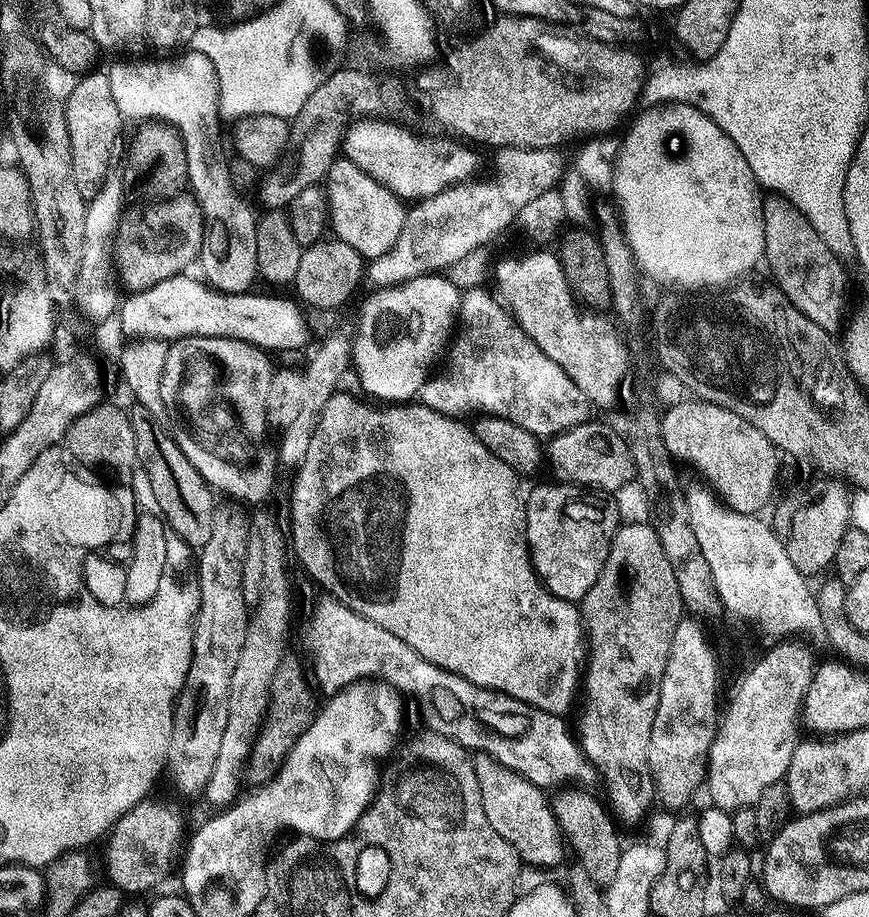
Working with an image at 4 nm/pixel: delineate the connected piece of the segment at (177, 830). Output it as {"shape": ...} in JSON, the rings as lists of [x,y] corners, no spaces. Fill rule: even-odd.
{"shape":[[[145,798],[139,800],[127,814],[120,820],[116,821],[110,829],[110,835],[107,837],[108,840],[108,874],[112,878],[111,883],[115,887],[119,888],[121,892],[125,894],[131,894],[131,892],[148,892],[151,888],[156,888],[168,875],[172,872],[172,863],[177,863],[178,857],[181,855],[182,849],[186,844],[186,832],[184,836],[184,812],[175,804],[172,800],[152,800],[153,798]]]}

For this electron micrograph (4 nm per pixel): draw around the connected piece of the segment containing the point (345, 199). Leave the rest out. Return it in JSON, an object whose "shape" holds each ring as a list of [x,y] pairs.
{"shape":[[[345,158],[335,160],[326,177],[326,195],[330,228],[335,239],[346,242],[346,246],[354,246],[354,250],[358,250],[365,261],[386,254],[394,242],[398,242],[398,234],[402,234],[405,205],[386,186],[380,185],[354,162]]]}

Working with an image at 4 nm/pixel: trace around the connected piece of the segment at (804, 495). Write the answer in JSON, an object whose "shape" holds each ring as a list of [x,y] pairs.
{"shape":[[[840,478],[820,479],[824,480],[806,485],[801,492],[790,493],[780,505],[775,505],[776,513],[770,516],[771,527],[786,550],[786,558],[794,562],[805,578],[813,578],[823,568],[831,569],[835,565],[842,534],[846,534],[852,523],[853,493],[849,485]]]}

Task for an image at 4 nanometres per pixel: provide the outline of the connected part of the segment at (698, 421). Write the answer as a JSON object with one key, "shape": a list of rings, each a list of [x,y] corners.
{"shape":[[[687,399],[665,407],[660,417],[662,438],[669,453],[689,460],[728,507],[747,516],[763,513],[763,508],[773,503],[781,453],[746,418],[705,400]]]}

